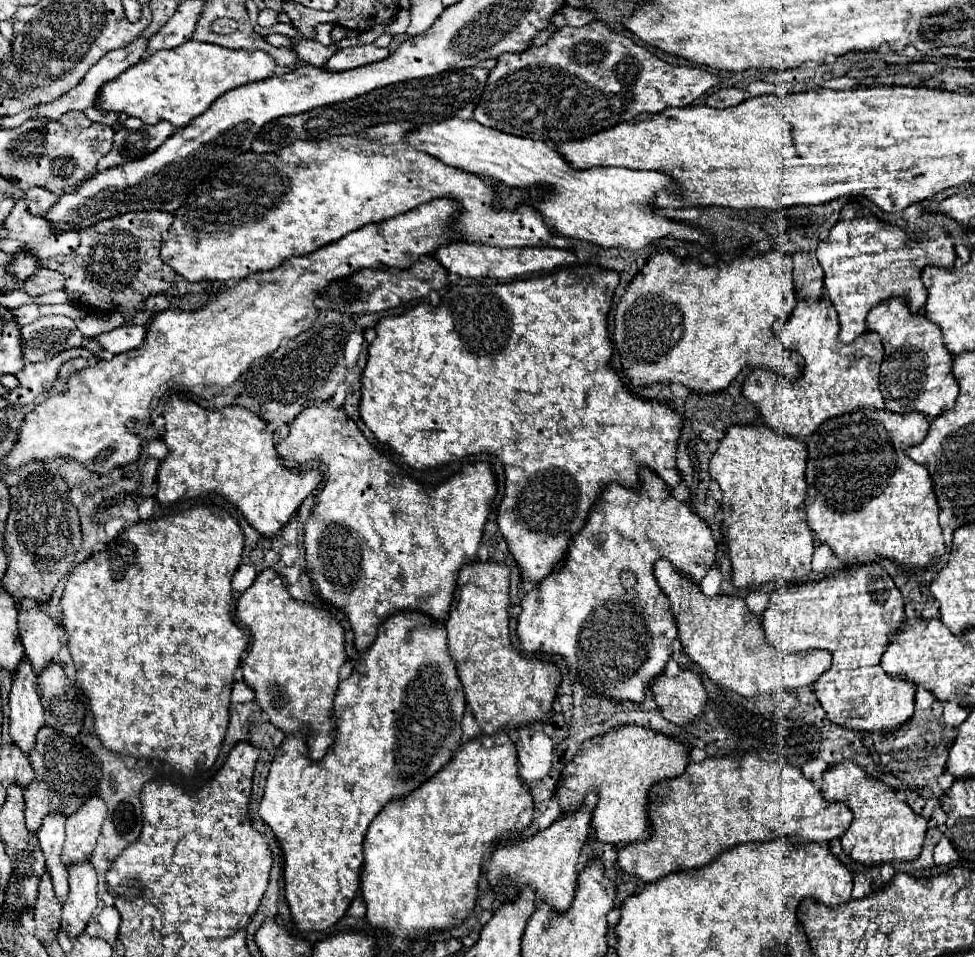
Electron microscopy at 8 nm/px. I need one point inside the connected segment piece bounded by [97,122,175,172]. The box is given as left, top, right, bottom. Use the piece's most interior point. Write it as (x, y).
(128, 145)

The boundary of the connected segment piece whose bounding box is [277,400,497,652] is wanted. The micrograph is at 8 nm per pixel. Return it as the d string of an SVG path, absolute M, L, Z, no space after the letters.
M309 402L301 414L297 416L295 422L289 424L289 436L285 440L279 442L277 446L279 454L283 460L291 460L291 462L313 462L317 460L317 464L321 464L323 472L325 472L325 486L323 490L317 494L315 498L315 506L311 510L311 516L307 518L305 524L305 552L307 552L307 568L311 574L311 584L313 584L313 592L321 598L325 598L327 602L331 602L333 606L341 608L345 612L345 616L349 618L353 632L355 632L355 648L359 652L367 650L377 634L379 624L389 618L391 614L399 612L399 610L421 610L427 616L435 618L437 622L443 622L447 618L451 600L453 600L453 592L455 592L455 582L457 582L457 574L461 570L463 564L469 564L473 560L477 560L477 550L481 544L481 536L485 530L485 522L491 514L491 502L497 496L497 480L495 474L491 470L489 462L475 462L475 464L465 464L457 474L453 474L449 480L445 480L443 484L431 488L431 486L423 486L419 482L415 482L413 478L405 476L401 472L399 466L395 466L391 460L387 460L365 436L363 432L357 428L357 424L347 416L347 412L341 406L333 406L331 402Z

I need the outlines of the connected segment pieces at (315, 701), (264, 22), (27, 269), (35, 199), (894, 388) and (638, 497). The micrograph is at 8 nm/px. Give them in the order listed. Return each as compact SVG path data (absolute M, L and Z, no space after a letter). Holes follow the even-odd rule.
M271 568L259 572L255 582L241 594L237 600L237 618L253 634L253 644L241 664L241 670L243 680L255 690L255 702L269 716L271 724L285 734L309 728L309 754L313 760L321 760L333 744L333 698L339 686L339 670L345 664L345 628L341 620L327 610L291 598L281 576Z
M263 8L261 12L259 12L259 16L257 16L257 24L259 26L273 26L273 24L277 24L279 20L277 20L277 12L275 10L269 10L269 8Z
M29 252L13 254L11 264L7 264L7 272L15 280L27 280L29 276L33 276L37 272L37 268L41 268L41 260L33 258Z
M41 187L28 189L23 198L27 200L28 211L35 216L47 212L58 200L57 196Z
M887 298L867 314L867 328L881 336L885 348L879 382L887 410L897 414L921 412L933 420L943 414L945 408L949 410L953 406L959 394L957 380L951 372L953 356L945 350L945 342L941 342L941 330L937 330L923 312L913 314L901 298Z
M643 468L639 470L639 482L641 486L639 488L627 488L627 486L621 486L621 484L609 484L603 494L595 500L595 504L591 506L591 514L587 518L587 524L583 526L581 532L577 532L573 538L571 538L571 544L569 544L569 550L563 558L563 562L553 570L553 574L545 576L541 582L537 582L537 586L533 590L529 590L523 600L521 600L521 614L519 614L519 624L517 624L517 634L519 634L519 642L521 642L521 648L525 652L543 652L543 654L559 654L567 666L571 668L571 674L573 678L579 678L583 684L587 684L589 688L593 688L595 692L599 694L605 694L607 698L617 698L617 700L631 700L631 702L643 702L645 698L645 690L651 686L651 682L655 680L655 676L659 676L663 670L665 670L665 664L669 662L671 654L673 654L673 640L677 638L677 622L675 622L675 614L671 610L671 604L667 600L667 596L661 592L655 576L653 576L653 564L659 560L659 558L665 558L669 560L681 574L687 574L689 578L693 578L693 582L701 582L707 574L707 570L715 564L715 552L717 552L717 544L713 540L713 534L707 526L707 522L703 518L699 518L687 502L681 502L677 498L673 498L673 494L669 492L669 488L665 486L665 482L661 482L661 478ZM627 582L635 582L631 588L627 588Z

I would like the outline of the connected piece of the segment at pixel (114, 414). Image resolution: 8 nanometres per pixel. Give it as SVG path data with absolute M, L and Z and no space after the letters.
M439 198L421 204L401 216L383 220L379 224L367 224L307 256L287 258L273 270L255 272L233 286L221 288L199 310L159 310L157 314L151 316L151 322L147 324L149 334L145 336L145 342L137 350L117 354L111 360L99 360L87 366L85 370L79 370L67 380L61 392L55 392L45 402L37 404L25 416L25 424L19 432L19 440L15 448L9 452L9 456L3 460L3 464L7 464L11 470L17 470L21 464L29 464L33 460L67 456L85 464L91 472L107 474L117 466L135 462L141 452L143 440L155 436L151 414L157 408L159 398L167 390L183 388L185 392L195 394L199 398L217 396L223 388L233 384L249 368L253 360L275 352L283 340L295 338L297 334L309 330L319 314L319 308L315 308L315 298L319 298L331 282L347 278L363 268L405 270L419 256L433 254L439 246L457 240L457 236L453 234L455 212L457 212L457 202L453 204L453 200L449 198Z

